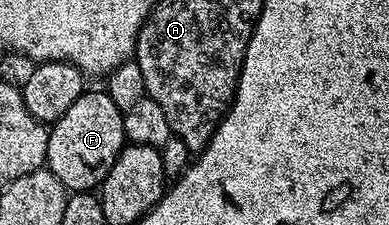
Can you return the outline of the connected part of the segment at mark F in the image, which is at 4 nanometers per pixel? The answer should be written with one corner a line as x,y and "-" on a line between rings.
86,90
49,129
46,164
71,193
89,192
104,182
127,143
121,110
104,90

